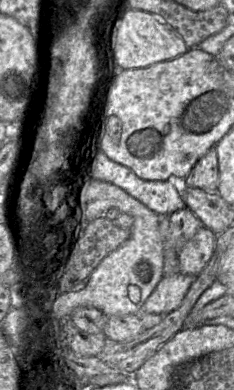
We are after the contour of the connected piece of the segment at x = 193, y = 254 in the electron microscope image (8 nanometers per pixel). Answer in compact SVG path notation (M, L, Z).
M206 226L202 227L179 251L180 272L199 275L211 259L215 244L216 234Z

